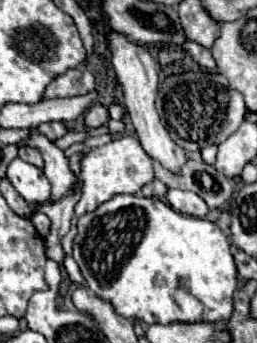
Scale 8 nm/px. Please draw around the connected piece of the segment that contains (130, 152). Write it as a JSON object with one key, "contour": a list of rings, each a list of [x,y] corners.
{"contour":[[[120,135],[116,139],[112,139],[110,143],[90,149],[84,159],[82,159],[82,171],[80,171],[80,179],[82,179],[82,197],[76,205],[76,215],[73,217],[73,222],[70,231],[66,237],[62,239],[62,249],[65,255],[72,255],[74,237],[77,233],[76,223],[78,217],[86,211],[96,209],[100,203],[112,199],[118,193],[136,193],[142,189],[142,185],[150,183],[154,179],[154,167],[152,167],[152,159],[146,155],[146,151],[142,149],[142,145],[138,143],[136,137],[130,135]]]}

